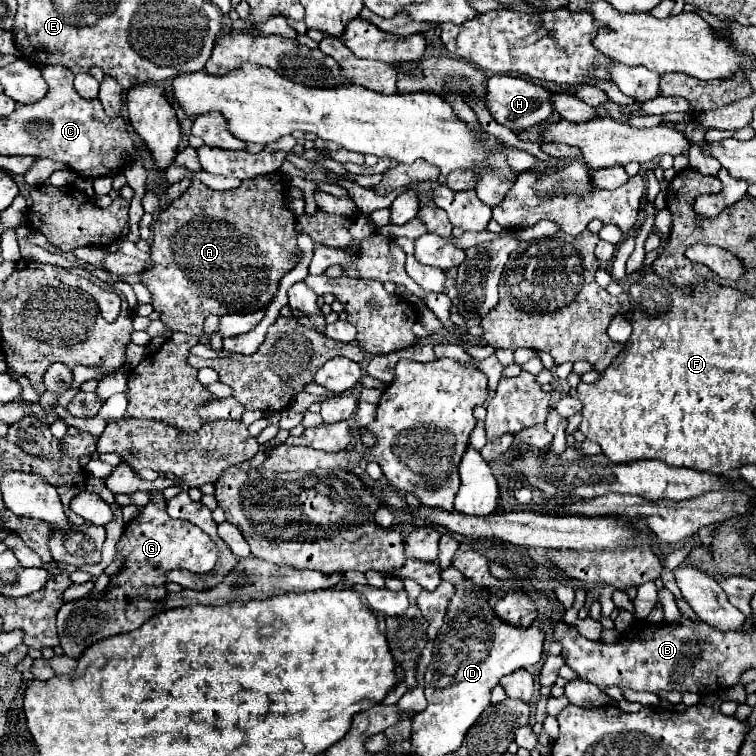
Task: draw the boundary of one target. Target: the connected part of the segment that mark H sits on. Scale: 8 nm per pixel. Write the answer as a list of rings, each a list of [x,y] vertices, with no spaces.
[[[490,76],[488,80],[488,98],[486,98],[486,106],[492,114],[494,120],[498,120],[500,124],[508,126],[510,130],[526,130],[534,124],[540,124],[542,120],[546,120],[554,108],[552,108],[552,98],[554,92],[550,92],[548,88],[540,86],[540,84],[532,84],[530,80],[522,80],[516,76]]]

